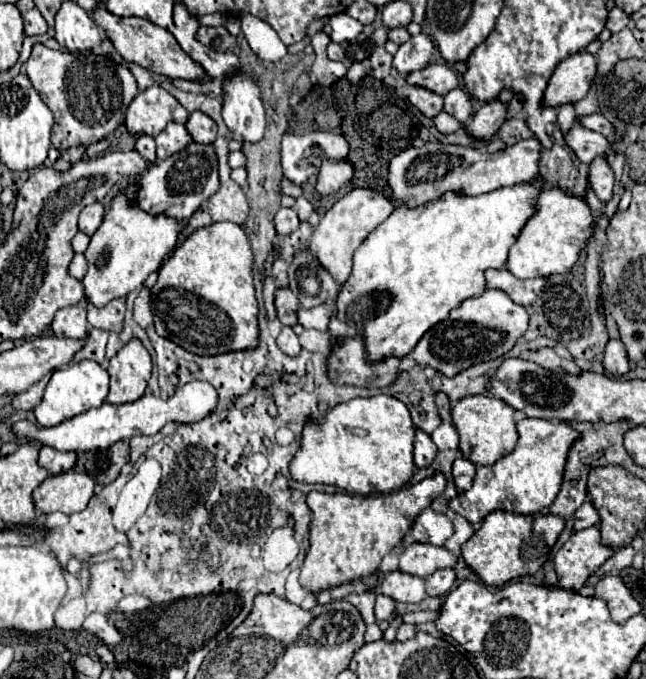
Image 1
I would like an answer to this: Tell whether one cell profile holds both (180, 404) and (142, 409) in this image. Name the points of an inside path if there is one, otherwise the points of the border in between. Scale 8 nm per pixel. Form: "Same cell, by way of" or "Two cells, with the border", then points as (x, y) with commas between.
Same cell, by way of (172, 407)

